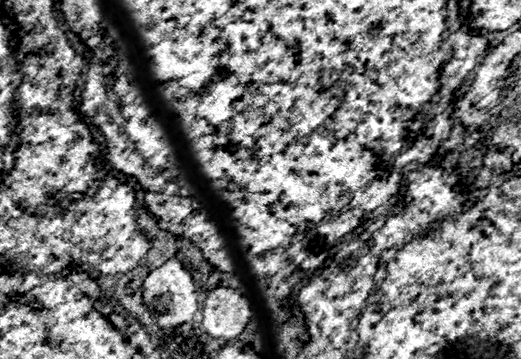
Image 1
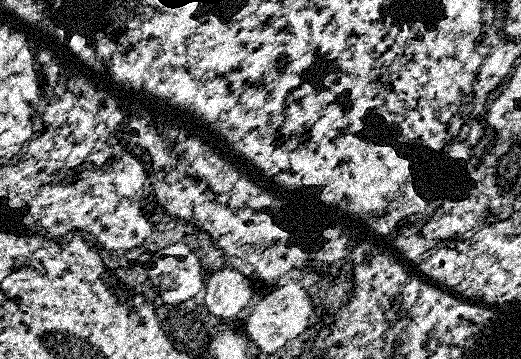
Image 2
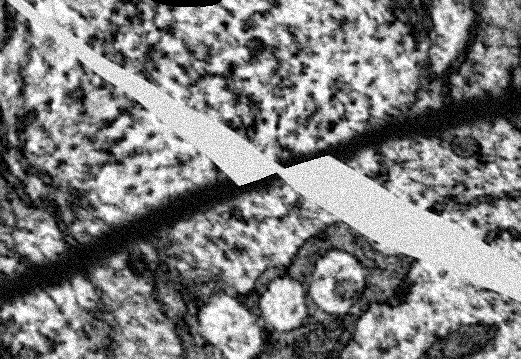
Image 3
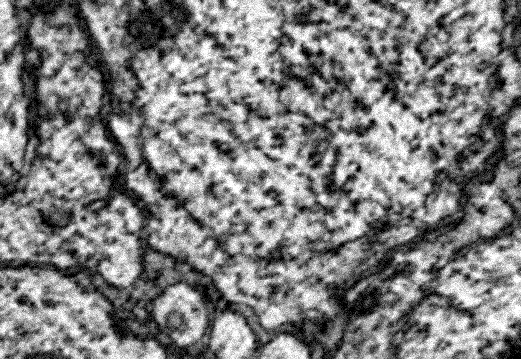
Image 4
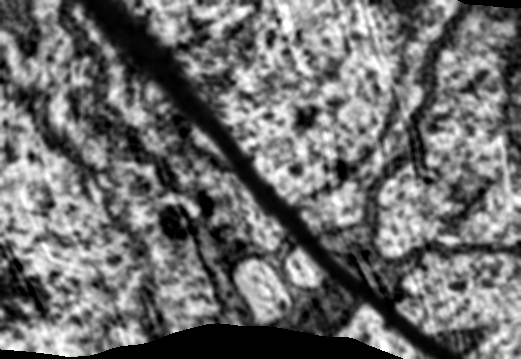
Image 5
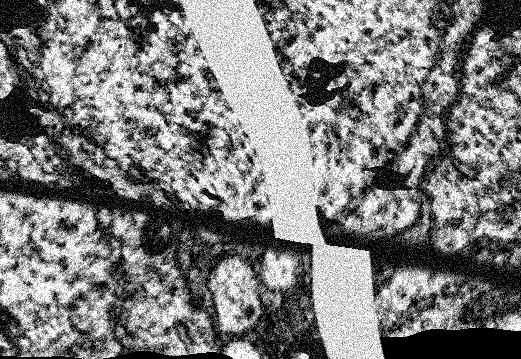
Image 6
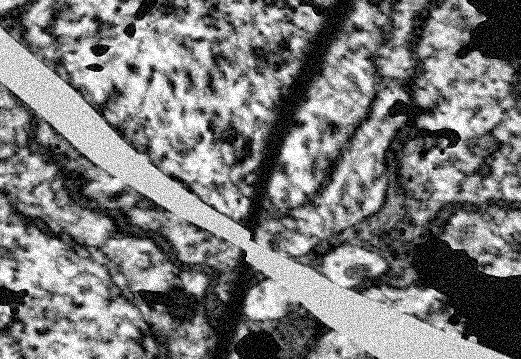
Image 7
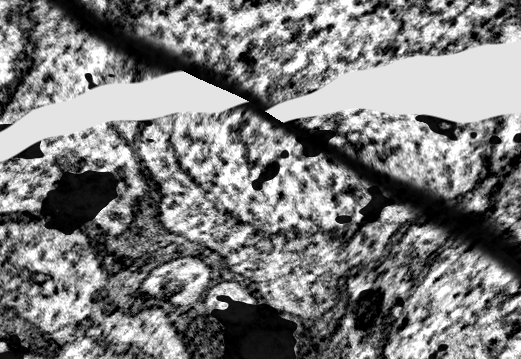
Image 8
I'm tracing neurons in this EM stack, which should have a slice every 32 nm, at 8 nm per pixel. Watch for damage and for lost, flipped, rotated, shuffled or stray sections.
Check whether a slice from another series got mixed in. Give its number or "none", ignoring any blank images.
none

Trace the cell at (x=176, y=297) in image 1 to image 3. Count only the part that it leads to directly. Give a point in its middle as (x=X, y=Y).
(x=339, y=278)

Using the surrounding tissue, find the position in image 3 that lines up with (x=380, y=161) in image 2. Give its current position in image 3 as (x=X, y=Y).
(x=129, y=196)

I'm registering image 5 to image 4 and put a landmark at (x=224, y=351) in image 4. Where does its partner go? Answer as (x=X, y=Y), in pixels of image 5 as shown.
(x=315, y=278)

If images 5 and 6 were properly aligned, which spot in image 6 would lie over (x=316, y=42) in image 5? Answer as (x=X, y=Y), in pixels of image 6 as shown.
(x=359, y=33)

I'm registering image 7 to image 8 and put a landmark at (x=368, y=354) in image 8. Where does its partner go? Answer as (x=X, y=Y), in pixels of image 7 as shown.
(x=176, y=349)

